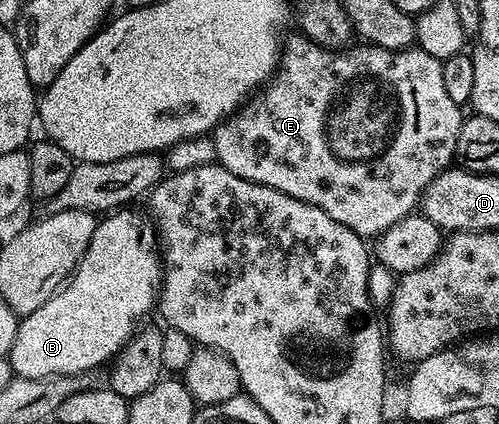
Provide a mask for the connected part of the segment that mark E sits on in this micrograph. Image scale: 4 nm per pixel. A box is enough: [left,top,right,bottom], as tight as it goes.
[211,35,463,239]

